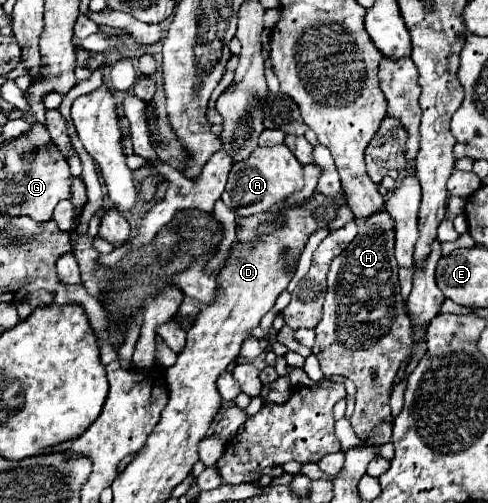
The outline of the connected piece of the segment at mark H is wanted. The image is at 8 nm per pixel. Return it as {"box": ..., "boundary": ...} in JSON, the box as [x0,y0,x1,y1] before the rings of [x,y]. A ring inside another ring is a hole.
{"box":[312,210,414,446],"boundary":[[[386,210],[376,212],[374,216],[368,216],[364,222],[360,222],[356,238],[340,256],[332,260],[328,272],[328,292],[324,300],[324,316],[314,332],[316,344],[312,352],[318,356],[324,376],[330,378],[334,374],[342,374],[356,384],[356,406],[354,414],[350,416],[350,424],[356,436],[364,444],[374,446],[392,442],[392,412],[388,398],[402,362],[412,354],[414,330],[400,296],[398,264],[394,260],[394,220]]]}

